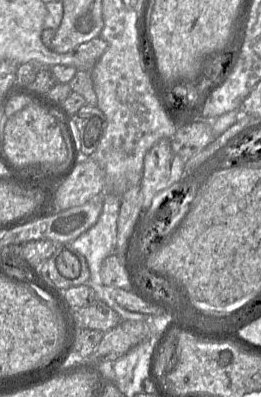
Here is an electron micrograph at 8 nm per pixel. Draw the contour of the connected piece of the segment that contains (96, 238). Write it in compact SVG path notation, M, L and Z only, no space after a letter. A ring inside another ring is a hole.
M103 193L103 208L96 224L87 232L73 240L70 244L71 247L80 253L86 260L90 278L88 285L93 289L96 294L97 301L104 302L107 306L113 309L120 317L120 321L151 321L147 315L136 313L126 310L119 306L108 293L104 292L104 284L101 279L101 266L103 261L115 251L116 236L117 236L117 221L120 211L121 197L112 193Z

